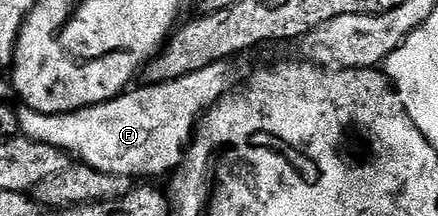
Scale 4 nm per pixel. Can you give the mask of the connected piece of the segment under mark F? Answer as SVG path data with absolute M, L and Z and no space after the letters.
M227 61L214 63L177 81L136 86L116 99L60 115L20 106L19 129L22 138L32 139L41 145L53 145L101 173L128 177L166 176L182 163L185 145L190 144L207 108L232 90L231 65Z

